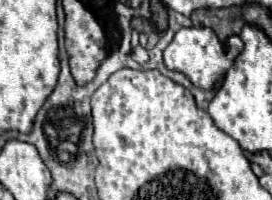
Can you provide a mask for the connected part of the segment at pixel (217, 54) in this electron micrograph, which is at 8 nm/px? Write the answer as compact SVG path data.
M180 28L174 40L164 50L164 64L168 70L182 72L190 78L190 82L202 90L212 90L214 84L226 74L226 70L234 64L234 58L242 52L240 36L228 38L228 52L224 54L222 42L210 28Z

